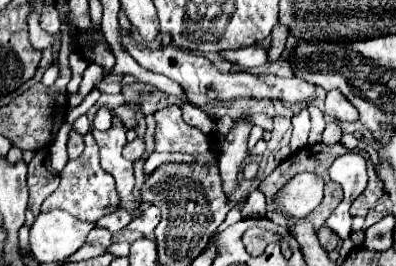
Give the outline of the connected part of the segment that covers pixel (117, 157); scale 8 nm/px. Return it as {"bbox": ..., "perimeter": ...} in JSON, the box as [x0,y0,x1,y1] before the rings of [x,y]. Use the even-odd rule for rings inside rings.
{"bbox":[92,116,138,210],"perimeter":[[[112,116],[114,124],[106,132],[92,130],[94,140],[100,146],[100,158],[102,158],[102,170],[114,176],[116,190],[120,194],[120,204],[126,210],[136,210],[138,202],[134,202],[132,186],[134,186],[134,174],[132,174],[132,162],[124,160],[122,146],[126,144],[126,128],[118,116]]]}

